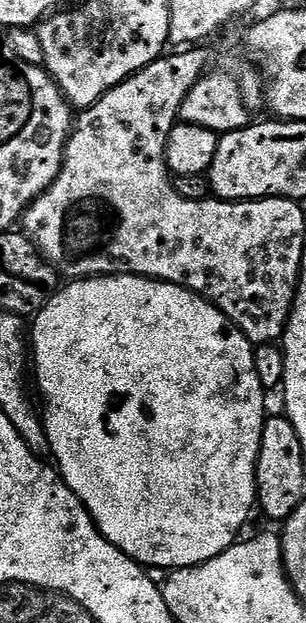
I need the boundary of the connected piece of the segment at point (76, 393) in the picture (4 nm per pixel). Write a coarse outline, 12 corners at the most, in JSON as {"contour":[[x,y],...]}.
{"contour":[[137,274],[31,322],[55,469],[145,568],[257,505],[266,391],[215,304]]}

